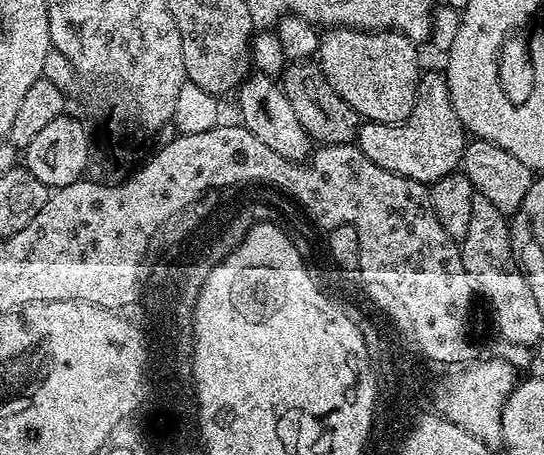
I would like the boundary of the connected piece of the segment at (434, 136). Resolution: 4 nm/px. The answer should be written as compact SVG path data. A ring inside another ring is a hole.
M424 72L420 76L419 93L415 96L413 111L409 111L409 119L399 125L368 121L360 124L357 134L360 151L373 159L377 167L385 167L385 171L393 175L401 175L426 186L460 168L468 140L461 119L457 119L457 111L453 111L453 99L442 72Z

